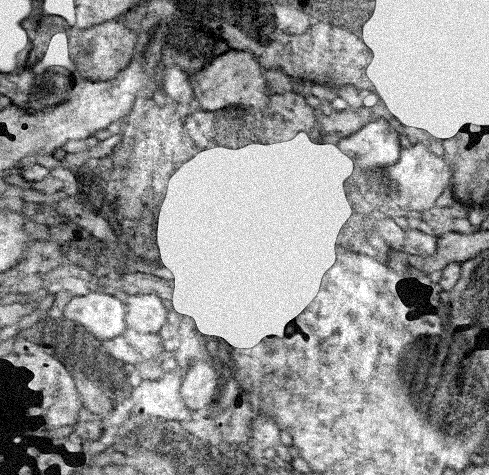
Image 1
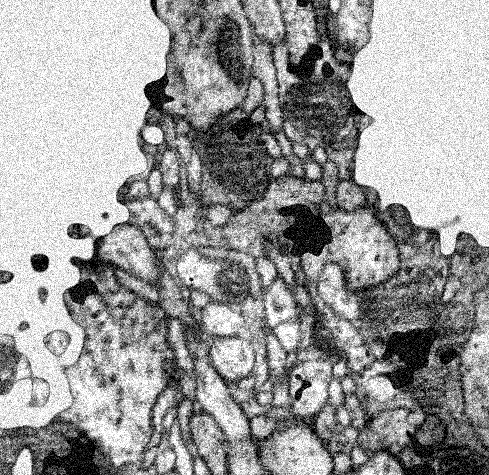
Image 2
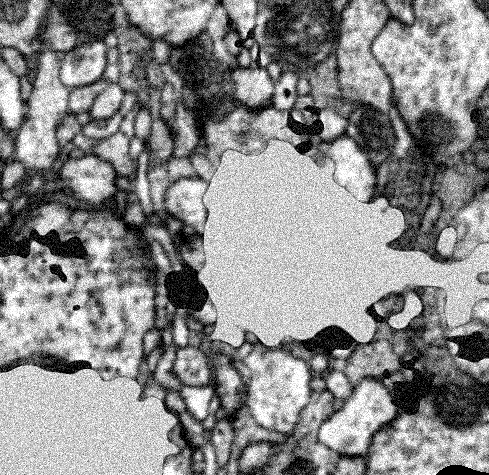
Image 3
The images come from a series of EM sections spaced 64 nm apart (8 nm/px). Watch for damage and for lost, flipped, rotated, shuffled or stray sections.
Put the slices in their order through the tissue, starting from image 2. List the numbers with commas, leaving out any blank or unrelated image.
2, 3, 1

